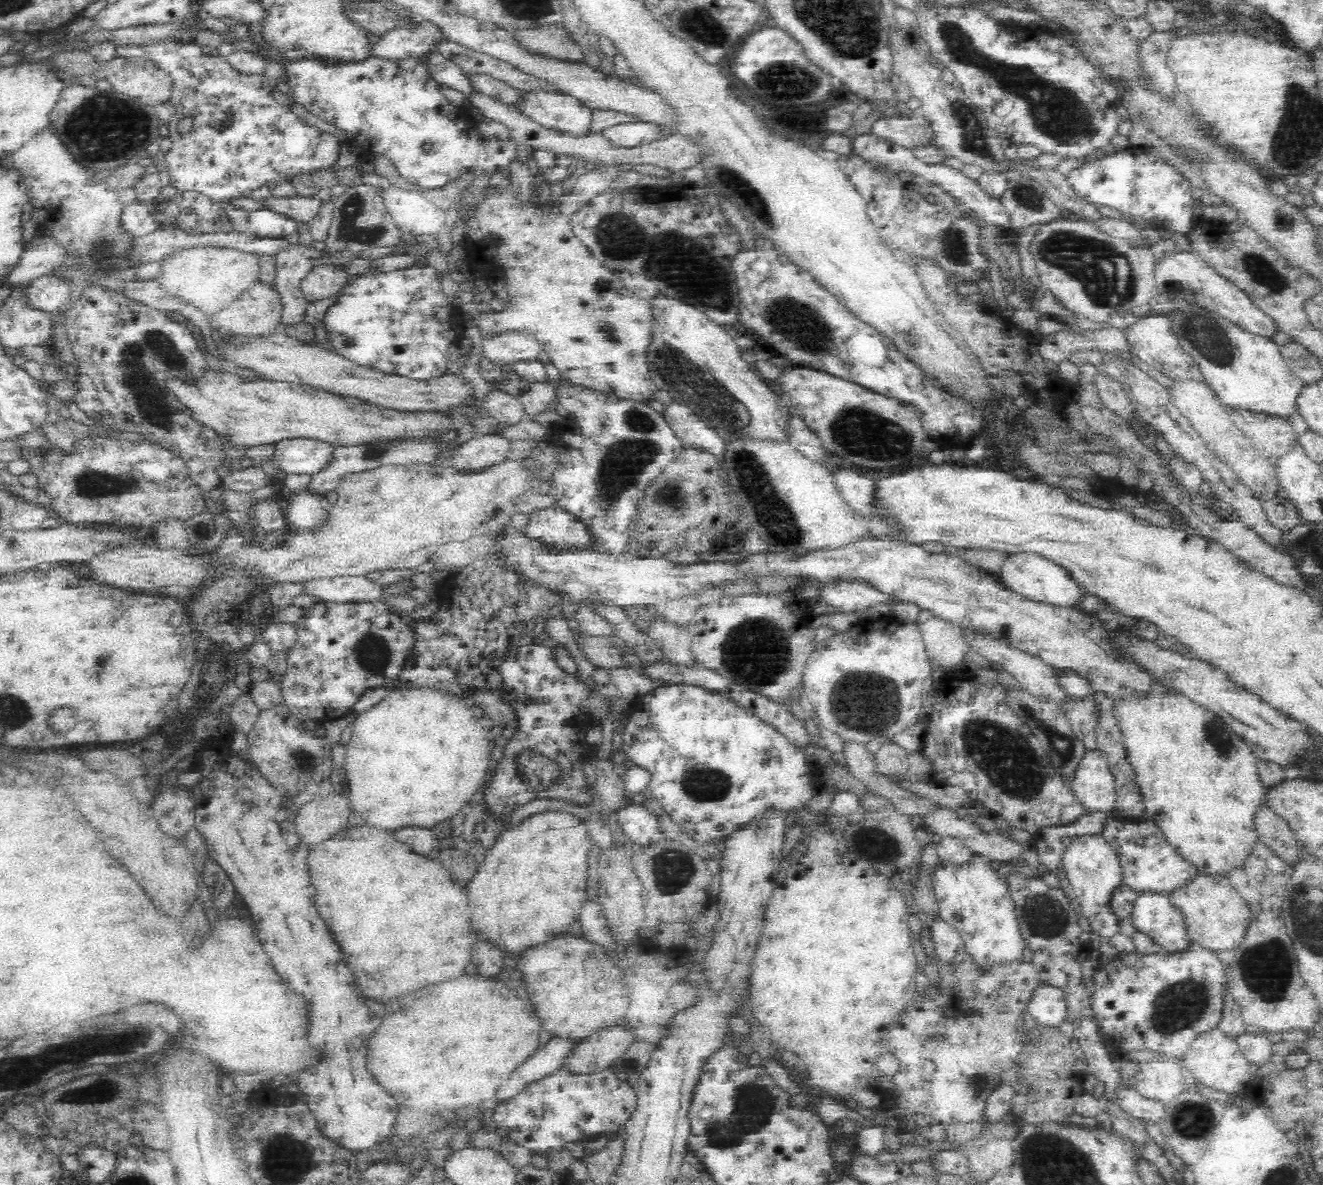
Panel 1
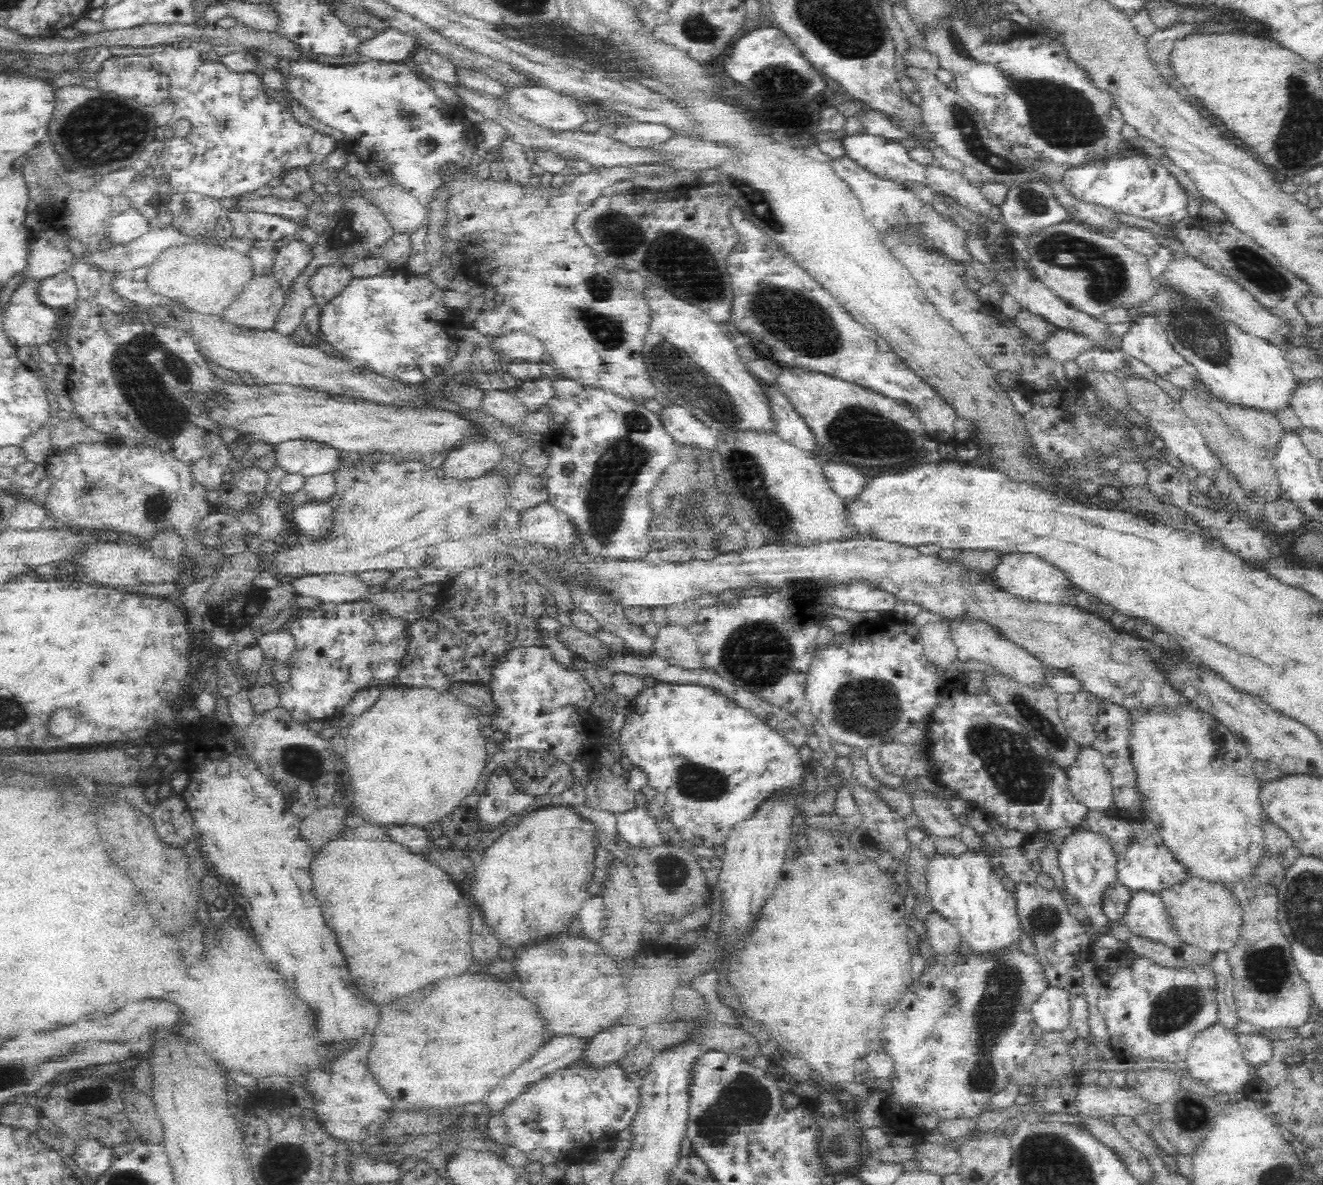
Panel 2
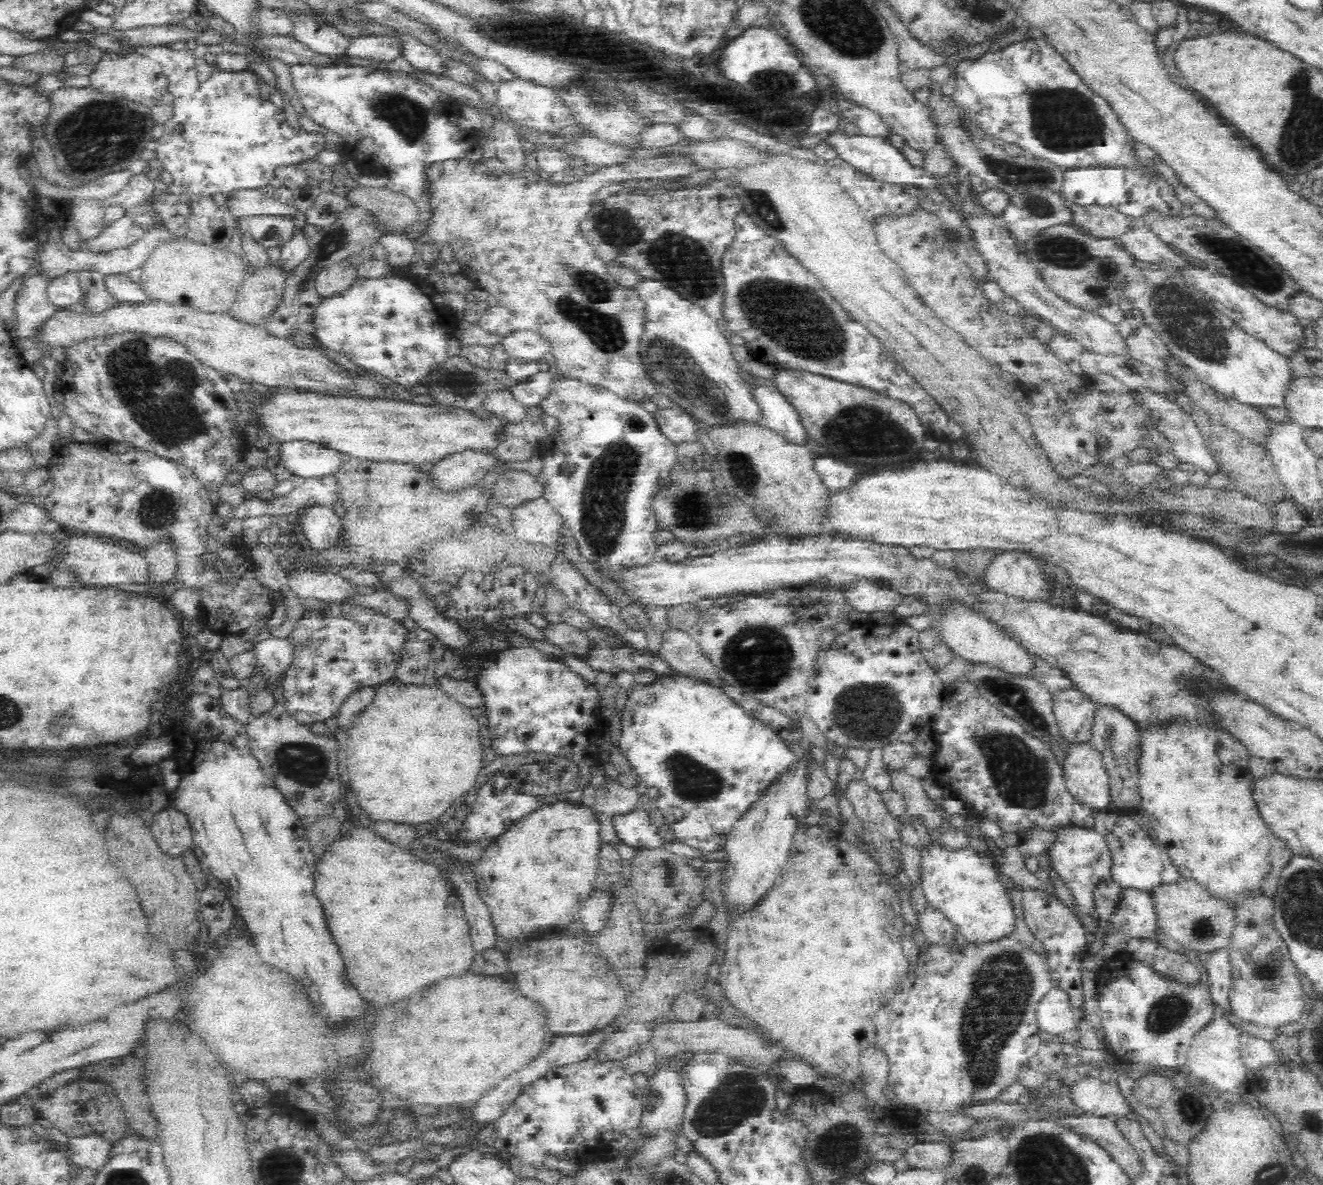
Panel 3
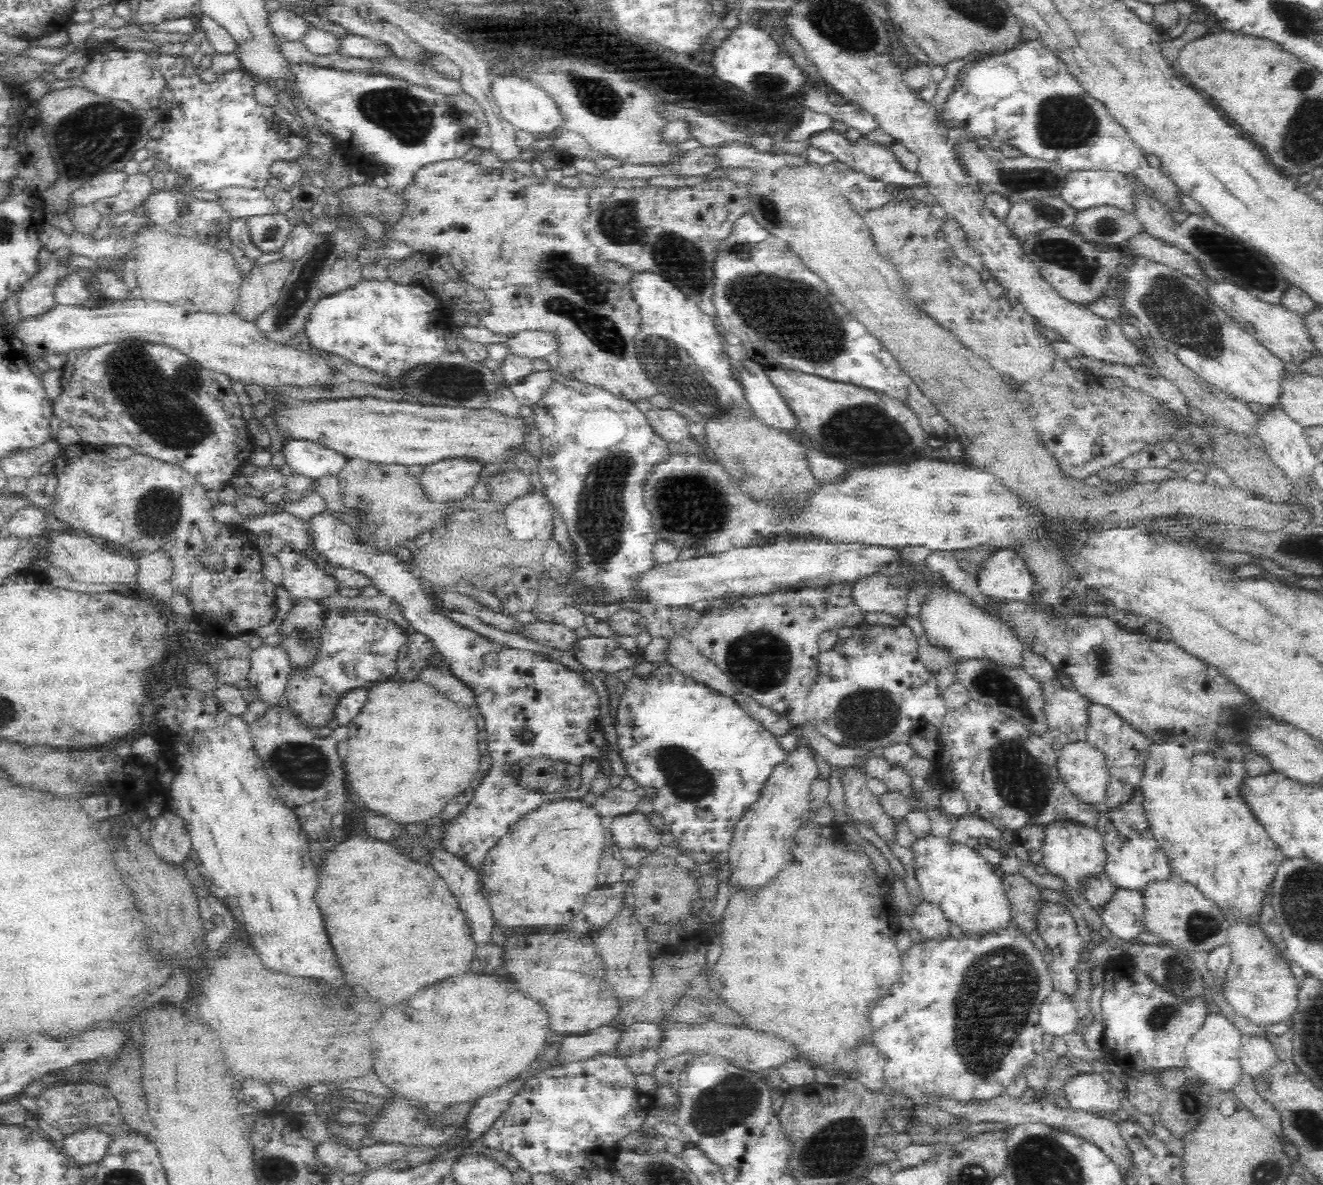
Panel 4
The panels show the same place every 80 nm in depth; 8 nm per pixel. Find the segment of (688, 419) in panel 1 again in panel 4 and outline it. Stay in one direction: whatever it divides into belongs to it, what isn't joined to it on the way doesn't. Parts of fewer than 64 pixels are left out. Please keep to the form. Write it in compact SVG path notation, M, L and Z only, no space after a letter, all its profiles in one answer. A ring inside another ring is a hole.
M650 409L645 413L654 431L671 443L691 440L690 428L686 418L675 409Z

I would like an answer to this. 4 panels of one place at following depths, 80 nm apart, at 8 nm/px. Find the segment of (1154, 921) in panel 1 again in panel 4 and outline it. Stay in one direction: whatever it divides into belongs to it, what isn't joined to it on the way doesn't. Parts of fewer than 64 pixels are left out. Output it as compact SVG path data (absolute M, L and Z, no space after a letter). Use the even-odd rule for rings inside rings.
M1117 888L1112 900L1102 909L1104 909L1104 912L1100 914L1102 922L1110 929L1114 938L1128 941L1146 933L1145 898L1142 897L1141 891Z

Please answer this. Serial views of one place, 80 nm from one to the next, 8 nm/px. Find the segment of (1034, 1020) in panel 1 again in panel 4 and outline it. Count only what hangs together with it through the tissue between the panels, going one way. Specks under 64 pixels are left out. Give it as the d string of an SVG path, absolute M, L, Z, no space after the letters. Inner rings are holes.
M1051 992L1040 1006L1039 1024L1044 1033L1064 1036L1079 1028L1081 1012L1075 1007L1072 998L1065 992Z

